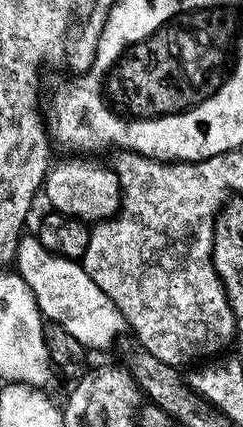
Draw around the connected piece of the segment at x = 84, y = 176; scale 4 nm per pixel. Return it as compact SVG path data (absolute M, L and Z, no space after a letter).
M67 155L64 161L56 160L47 170L47 180L42 192L47 193L47 201L56 213L64 213L79 221L98 223L115 216L119 204L123 202L123 192L114 168L98 165L87 155Z

